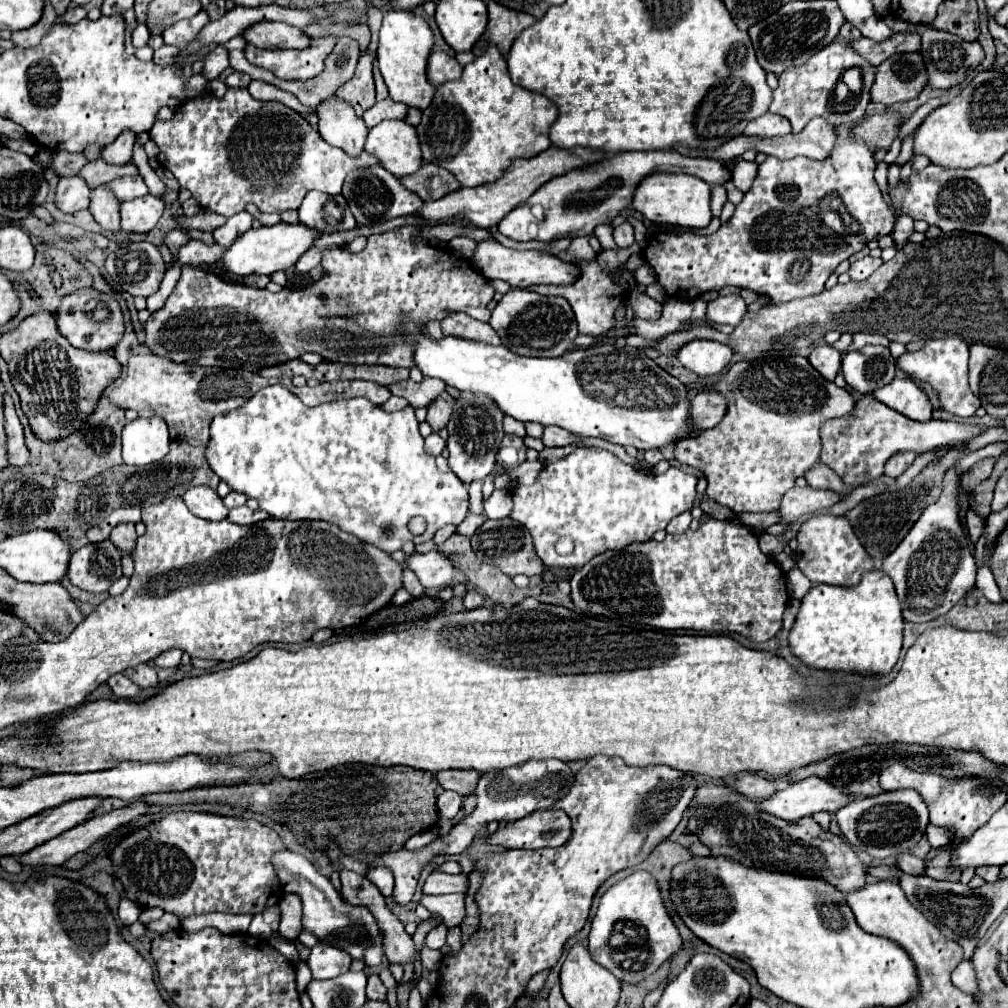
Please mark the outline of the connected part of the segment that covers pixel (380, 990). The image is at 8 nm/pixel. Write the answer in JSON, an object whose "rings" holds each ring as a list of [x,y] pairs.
{"rings":[[[376,973],[368,975],[368,999],[378,999],[378,1001],[386,999],[386,987],[382,985],[382,981]]]}

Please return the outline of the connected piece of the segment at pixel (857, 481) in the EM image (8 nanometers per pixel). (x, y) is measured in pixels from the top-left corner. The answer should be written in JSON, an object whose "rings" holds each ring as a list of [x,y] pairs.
{"rings":[[[864,395],[860,401],[856,401],[852,413],[848,417],[832,419],[822,425],[822,453],[820,461],[826,463],[832,471],[840,475],[840,479],[848,487],[864,485],[864,477],[882,477],[886,461],[902,451],[914,451],[924,453],[934,447],[946,447],[954,441],[970,441],[984,433],[984,427],[956,423],[956,421],[940,421],[930,419],[926,423],[912,421],[898,411],[886,407],[884,403],[876,401],[872,395]]]}

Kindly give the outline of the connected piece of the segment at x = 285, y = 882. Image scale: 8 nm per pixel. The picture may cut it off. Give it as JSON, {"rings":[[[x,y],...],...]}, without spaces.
{"rings":[[[288,849],[272,855],[272,867],[276,869],[276,877],[280,877],[280,883],[286,893],[294,893],[302,899],[304,907],[304,931],[312,931],[318,935],[318,939],[326,945],[334,945],[338,949],[344,949],[352,955],[352,959],[362,959],[370,969],[380,967],[384,947],[382,937],[378,931],[378,925],[372,917],[372,913],[366,907],[354,907],[350,903],[344,903],[338,895],[338,891],[332,887],[328,877],[324,877],[304,855],[292,853]]]}

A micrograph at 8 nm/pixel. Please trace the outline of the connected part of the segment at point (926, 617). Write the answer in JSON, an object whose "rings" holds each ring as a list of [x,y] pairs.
{"rings":[[[954,469],[946,471],[942,497],[922,511],[920,519],[914,523],[898,549],[890,553],[882,563],[882,571],[892,579],[896,595],[902,603],[904,621],[922,623],[938,619],[958,601],[962,601],[974,587],[976,563],[972,555],[972,541],[968,539],[968,533],[962,531],[958,517],[960,479],[962,473],[956,473]]]}

